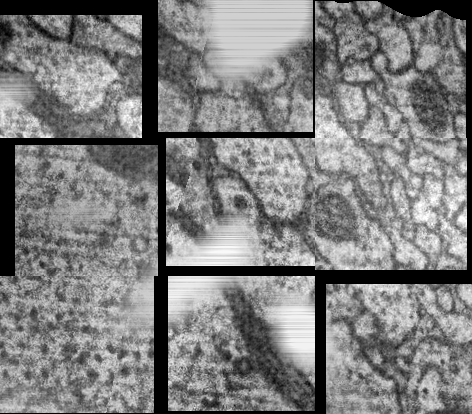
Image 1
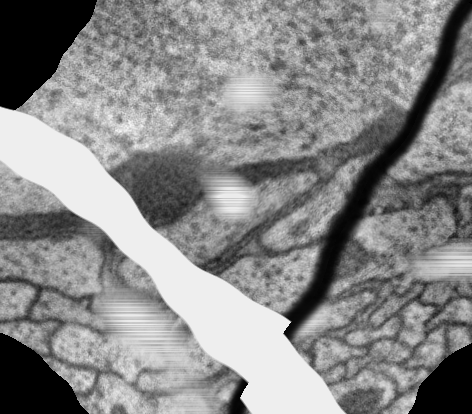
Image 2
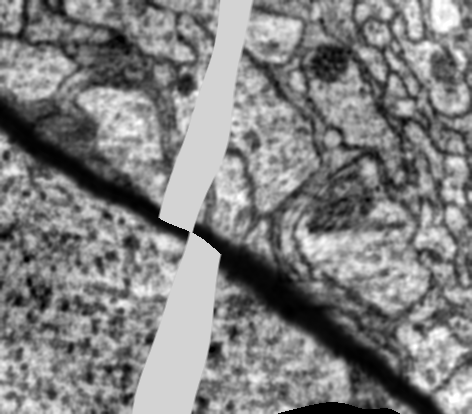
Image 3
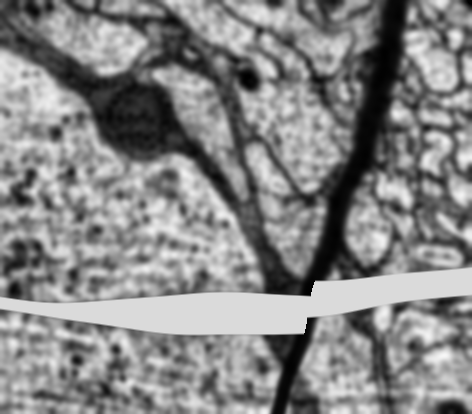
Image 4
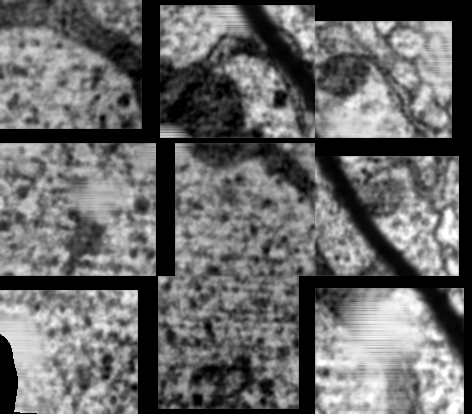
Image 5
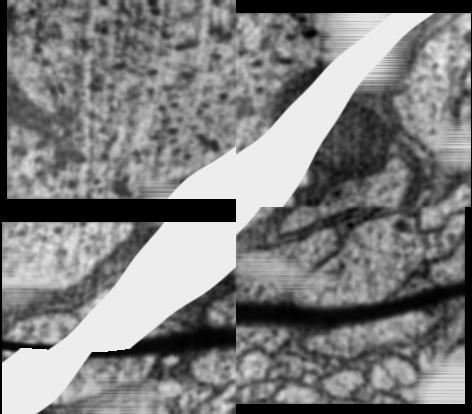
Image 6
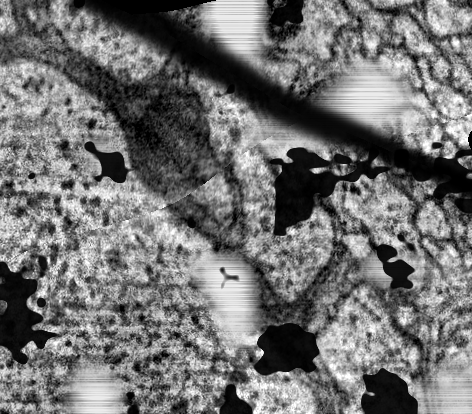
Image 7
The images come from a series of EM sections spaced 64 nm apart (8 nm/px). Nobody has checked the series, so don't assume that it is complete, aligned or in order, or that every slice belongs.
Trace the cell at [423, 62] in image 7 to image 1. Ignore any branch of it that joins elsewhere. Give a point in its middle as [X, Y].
[416, 97]

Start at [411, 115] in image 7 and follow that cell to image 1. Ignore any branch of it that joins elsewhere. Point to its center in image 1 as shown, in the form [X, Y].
[374, 136]

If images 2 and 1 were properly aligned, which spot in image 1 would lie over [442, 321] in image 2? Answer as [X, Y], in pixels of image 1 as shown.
[447, 223]

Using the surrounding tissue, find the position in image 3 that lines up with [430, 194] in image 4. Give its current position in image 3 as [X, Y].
[452, 226]

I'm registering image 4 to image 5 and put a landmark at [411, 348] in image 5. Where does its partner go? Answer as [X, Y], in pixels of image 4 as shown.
[312, 384]

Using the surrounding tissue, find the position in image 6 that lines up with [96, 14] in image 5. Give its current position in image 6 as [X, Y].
[436, 42]

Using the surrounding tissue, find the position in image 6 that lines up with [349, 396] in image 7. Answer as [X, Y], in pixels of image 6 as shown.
[71, 315]

